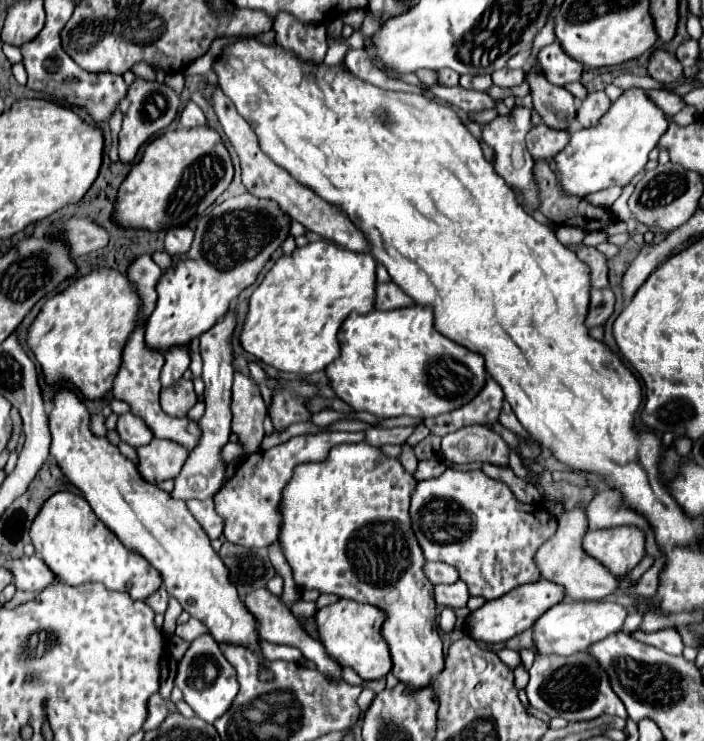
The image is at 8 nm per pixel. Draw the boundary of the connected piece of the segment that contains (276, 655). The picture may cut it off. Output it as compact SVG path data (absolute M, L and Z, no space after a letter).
M260 640L260 654L266 660L292 660L292 662L302 660L300 650L296 650L292 646L282 646L282 644L268 644L264 640Z

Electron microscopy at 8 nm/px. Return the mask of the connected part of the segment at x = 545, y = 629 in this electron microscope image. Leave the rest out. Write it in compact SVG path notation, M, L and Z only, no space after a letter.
M612 600L556 604L534 624L534 644L536 644L534 648L538 652L556 652L560 656L572 656L572 652L586 650L594 642L600 642L612 632L622 630L626 616L628 616L628 610L622 604L616 604Z

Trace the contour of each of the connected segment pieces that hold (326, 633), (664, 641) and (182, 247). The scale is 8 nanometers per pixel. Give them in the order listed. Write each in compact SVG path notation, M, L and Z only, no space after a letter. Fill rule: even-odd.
M338 600L316 612L316 628L326 652L336 658L338 664L358 672L362 680L380 680L392 670L392 658L388 644L382 636L382 624L386 614L378 606L360 604L354 600Z
M672 628L672 630L660 630L660 632L656 632L656 634L650 634L652 638L650 638L650 644L652 646L658 646L658 648L662 648L664 652L668 652L668 654L682 654L682 650L684 650L684 642L682 642L682 636Z
M188 226L170 228L170 230L166 232L164 250L166 250L170 256L184 254L184 252L188 252L188 248L190 248L190 244L192 244L192 238L194 238L194 232L192 232Z

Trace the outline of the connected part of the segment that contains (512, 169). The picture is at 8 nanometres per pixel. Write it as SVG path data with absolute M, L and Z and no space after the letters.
M514 108L512 116L496 116L490 124L484 124L482 138L488 146L494 148L494 170L504 178L504 182L508 186L520 188L526 196L526 202L532 208L536 208L538 206L538 192L536 192L536 184L534 184L534 176L532 176L534 160L532 160L530 152L526 150L526 142L524 142L524 136L528 134L530 128L532 128L530 110L528 108Z

